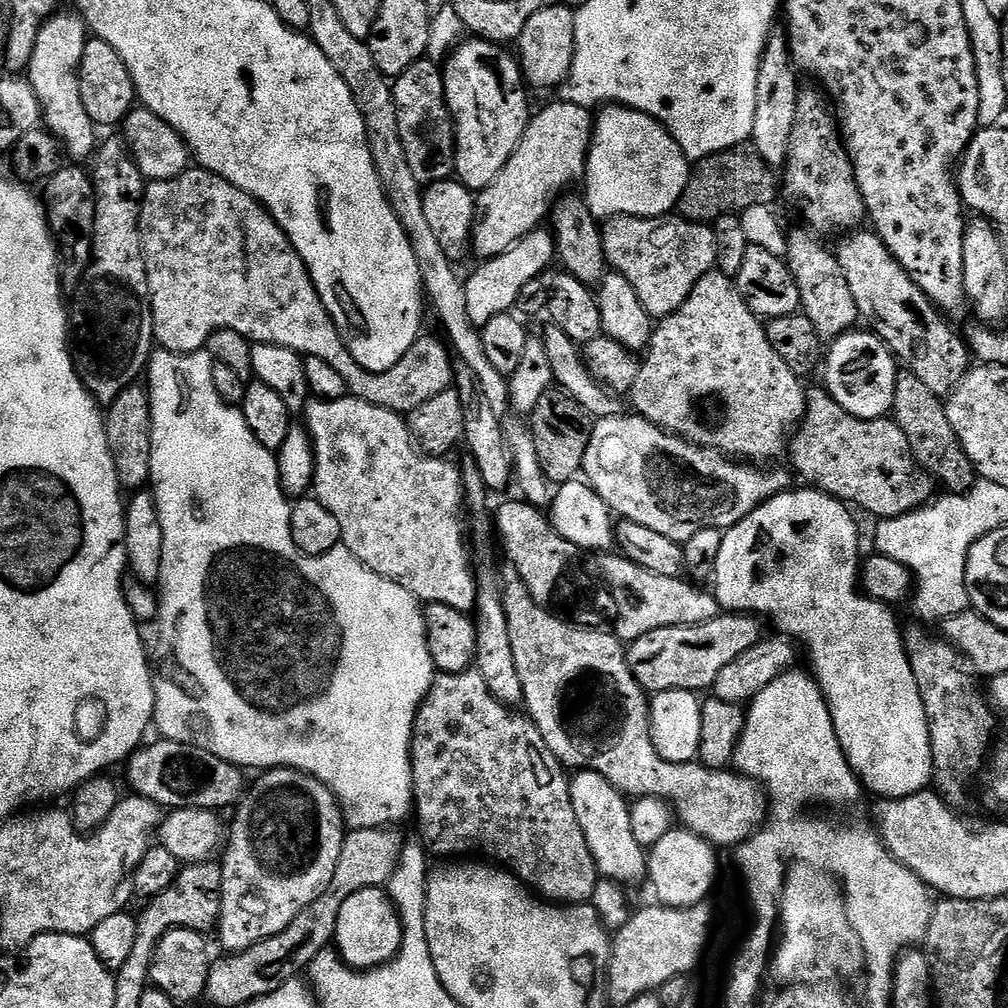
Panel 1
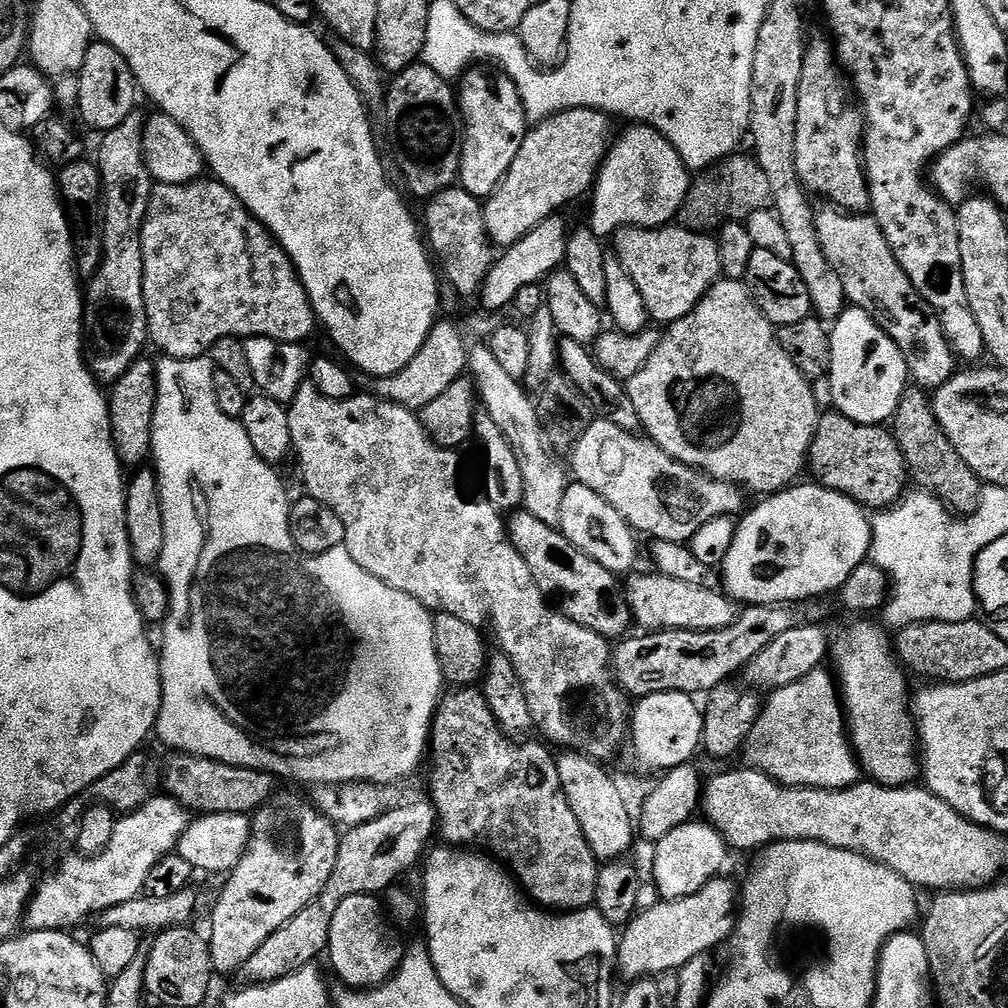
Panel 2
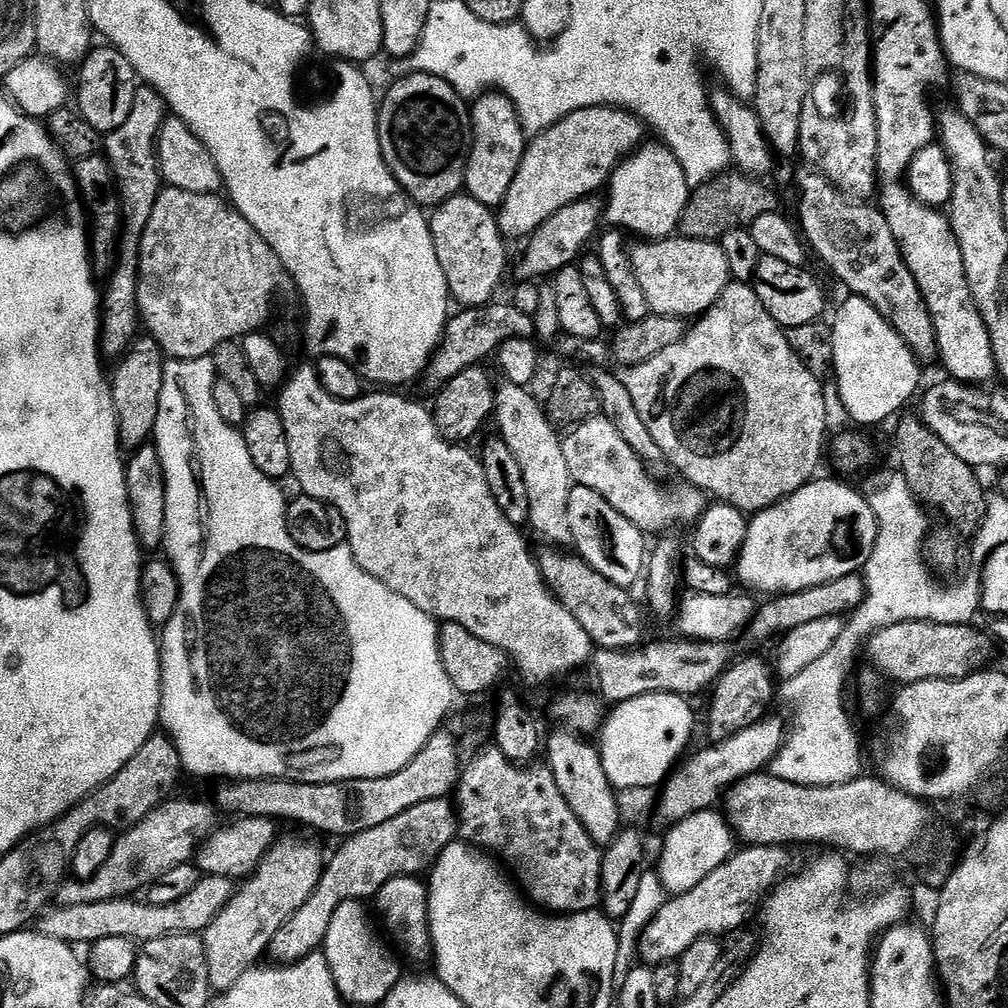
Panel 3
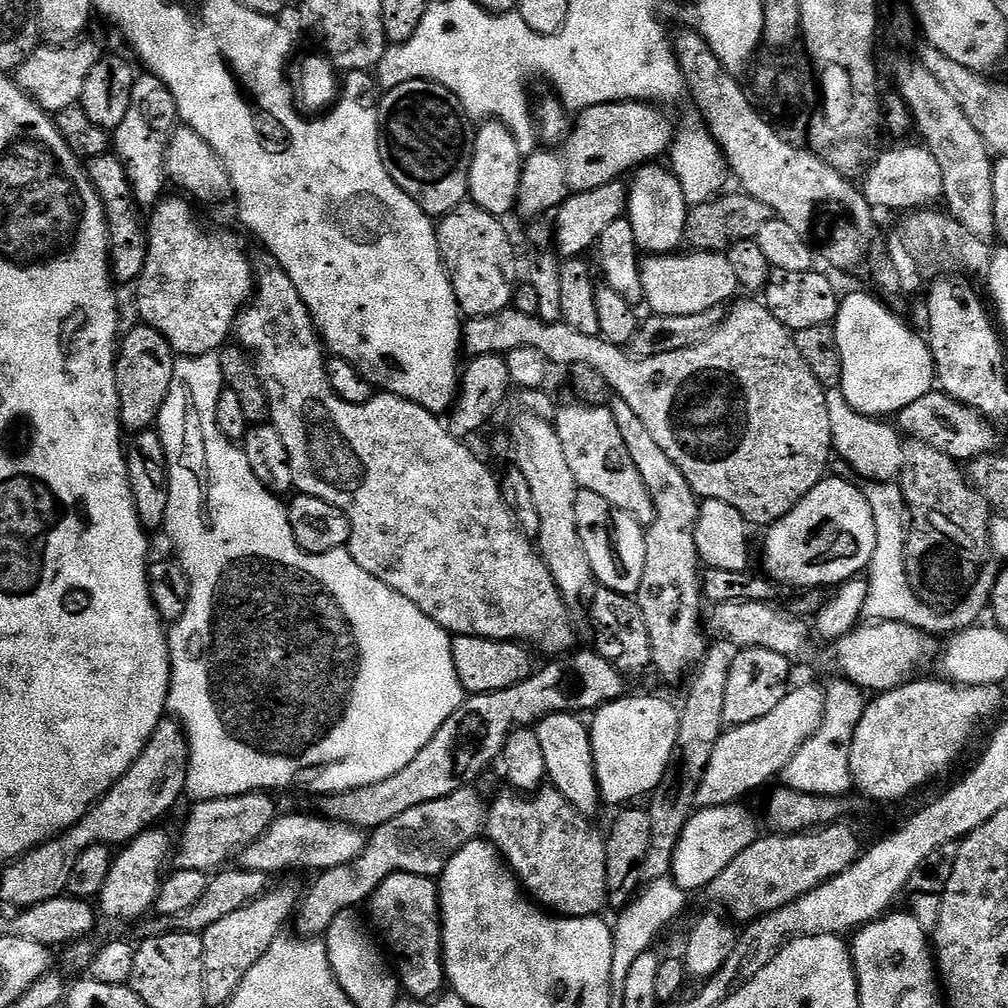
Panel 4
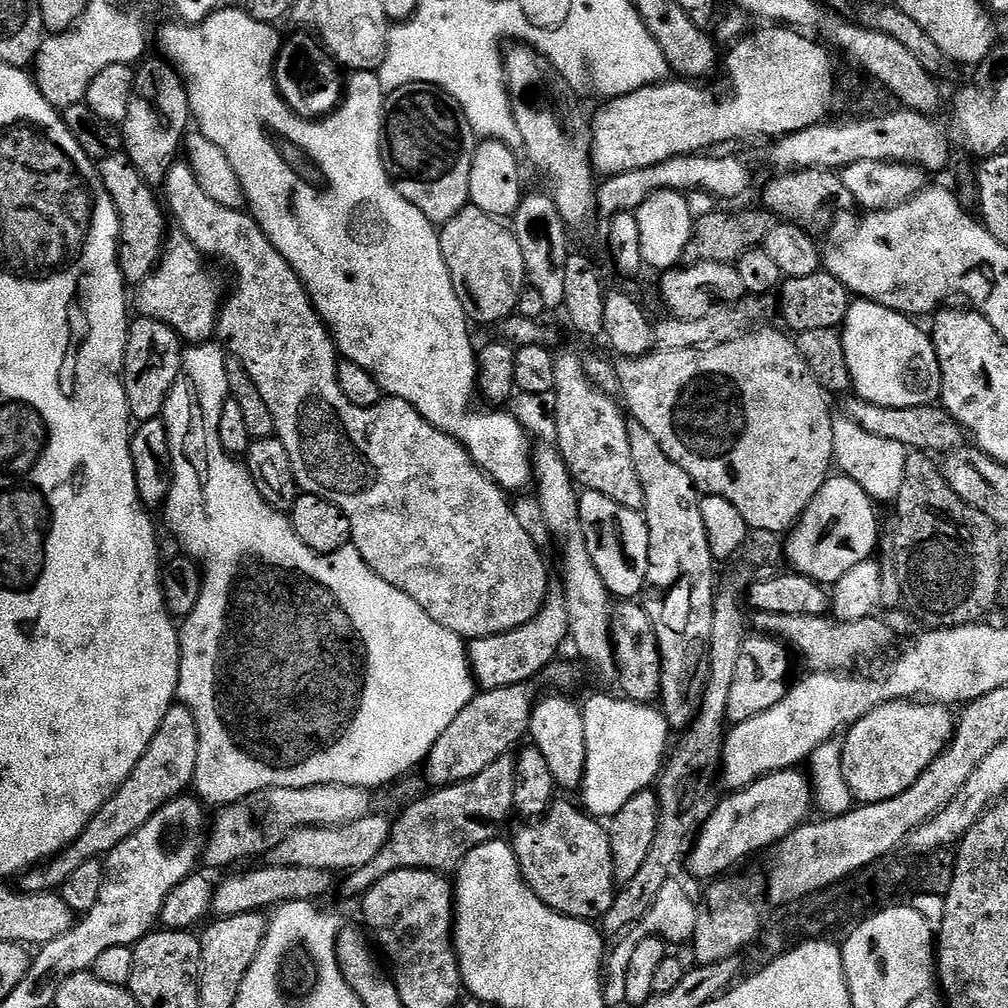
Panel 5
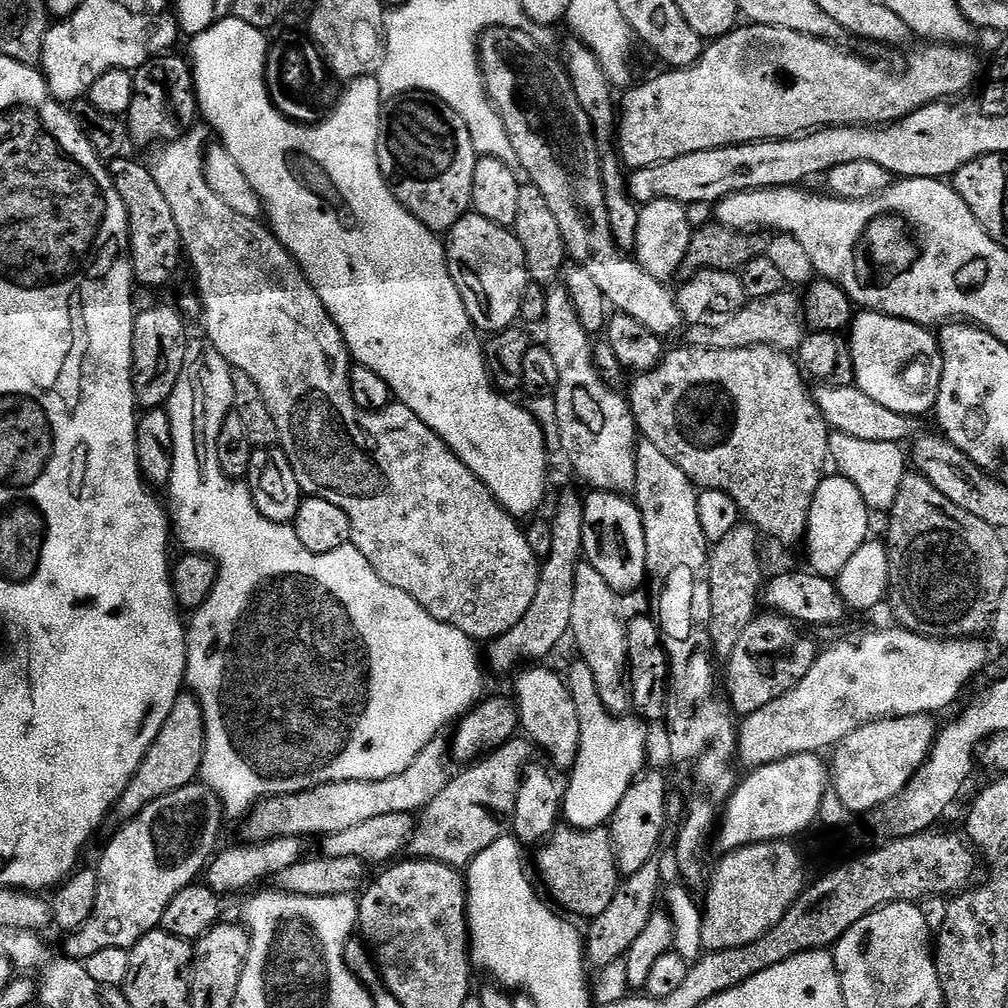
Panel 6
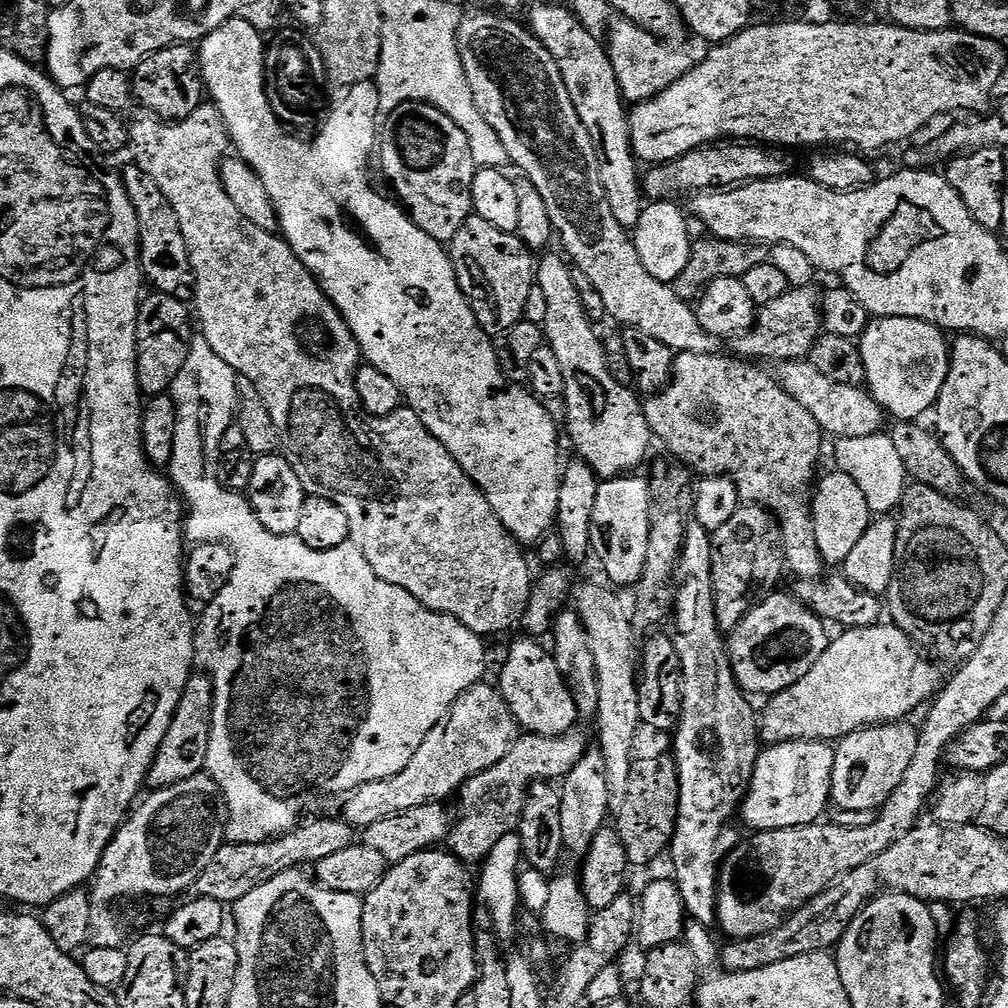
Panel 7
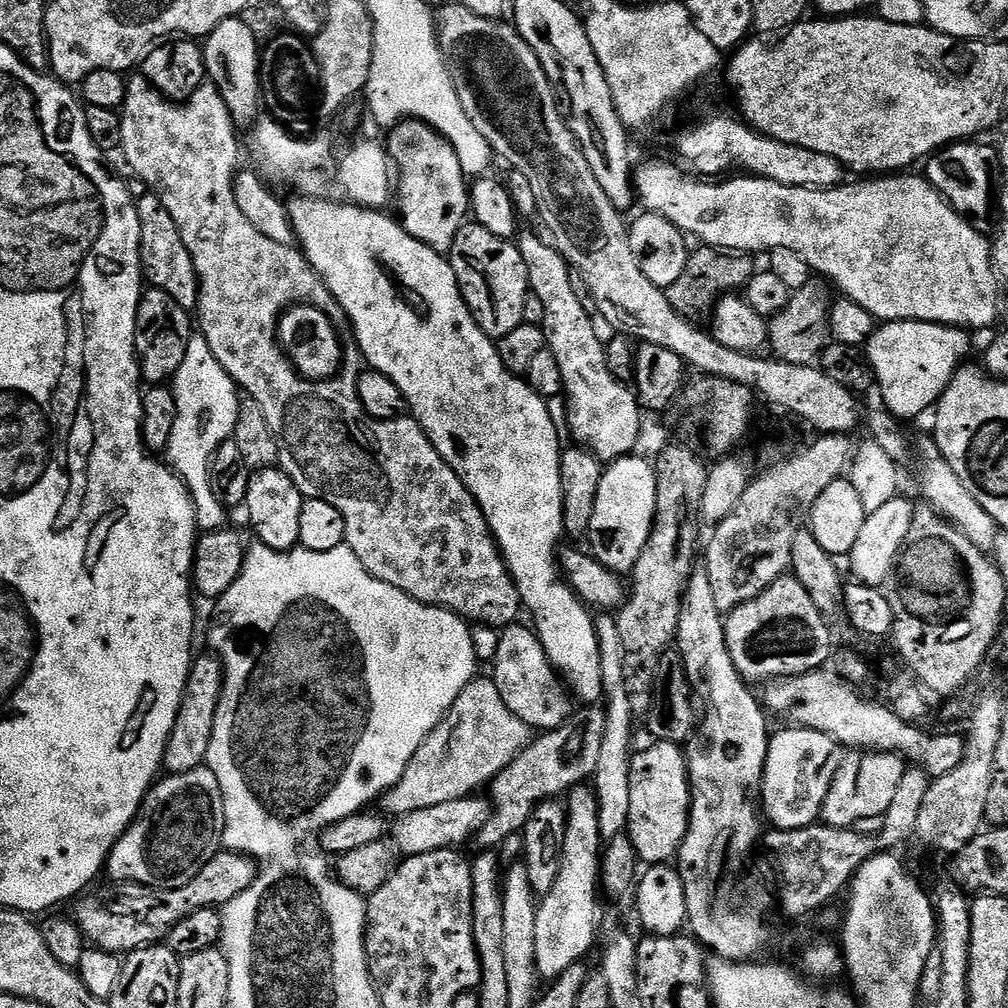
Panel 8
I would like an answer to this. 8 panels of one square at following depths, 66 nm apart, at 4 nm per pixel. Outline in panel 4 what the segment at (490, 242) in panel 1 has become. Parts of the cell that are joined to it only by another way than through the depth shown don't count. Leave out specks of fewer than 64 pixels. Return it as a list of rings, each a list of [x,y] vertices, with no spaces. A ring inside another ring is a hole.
[[[639,100],[614,102],[602,106],[590,106],[575,117],[564,143],[562,151],[543,152],[537,150],[524,162],[524,173],[520,179],[520,199],[518,212],[528,218],[540,218],[543,212],[551,213],[560,207],[576,192],[589,192],[598,186],[606,186],[610,182],[635,173],[636,169],[659,161],[660,155],[667,153],[674,143],[674,127],[659,107]]]

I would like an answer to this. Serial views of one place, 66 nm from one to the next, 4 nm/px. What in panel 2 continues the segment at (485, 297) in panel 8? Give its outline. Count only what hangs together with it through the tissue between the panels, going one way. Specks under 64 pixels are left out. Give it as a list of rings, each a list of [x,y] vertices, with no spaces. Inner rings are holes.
[[[459,186],[442,190],[425,204],[428,205],[424,208],[422,228],[426,233],[426,244],[431,255],[438,261],[443,277],[445,274],[448,278],[447,285],[459,297],[475,297],[484,287],[484,279],[490,274],[498,256],[497,249],[488,237],[488,227],[484,221],[484,204],[477,196]]]

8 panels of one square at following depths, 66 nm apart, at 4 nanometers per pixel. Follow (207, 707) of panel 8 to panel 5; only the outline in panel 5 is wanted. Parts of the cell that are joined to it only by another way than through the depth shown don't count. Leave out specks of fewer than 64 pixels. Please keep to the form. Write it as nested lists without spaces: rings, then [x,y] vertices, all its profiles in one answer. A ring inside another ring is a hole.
[[[179,702],[173,703],[166,710],[166,718],[158,726],[150,746],[146,746],[146,754],[138,758],[138,766],[130,770],[130,778],[122,782],[122,786],[98,810],[98,814],[78,834],[76,841],[65,848],[58,856],[23,873],[23,891],[26,892],[56,892],[82,862],[100,860],[113,852],[119,844],[126,842],[130,834],[134,834],[142,828],[154,816],[166,802],[175,800],[177,796],[185,795],[190,785],[196,778],[198,766],[198,724],[194,722],[194,714],[186,705]]]

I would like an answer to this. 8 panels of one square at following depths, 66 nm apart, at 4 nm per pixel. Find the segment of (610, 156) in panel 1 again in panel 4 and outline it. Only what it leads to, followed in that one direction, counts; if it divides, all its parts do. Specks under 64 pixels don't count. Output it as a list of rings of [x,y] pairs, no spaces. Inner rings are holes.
[[[653,162],[636,169],[628,184],[626,219],[630,226],[634,226],[634,238],[644,254],[672,254],[685,243],[684,231],[690,206],[682,194],[678,178],[667,167],[660,166]]]

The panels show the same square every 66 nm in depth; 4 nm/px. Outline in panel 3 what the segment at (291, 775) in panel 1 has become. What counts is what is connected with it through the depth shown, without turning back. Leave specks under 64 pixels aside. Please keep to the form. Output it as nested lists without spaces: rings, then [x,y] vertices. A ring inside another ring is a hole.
[[[280,842],[265,854],[264,861],[258,865],[250,878],[245,879],[237,887],[230,902],[222,910],[222,914],[218,914],[218,918],[214,918],[214,922],[210,922],[210,926],[202,934],[206,946],[208,977],[213,993],[219,994],[230,990],[230,986],[234,986],[234,982],[238,982],[242,974],[246,974],[261,963],[260,955],[263,957],[267,953],[274,934],[278,934],[278,930],[282,930],[284,923],[299,910],[302,902],[306,902],[306,898],[314,894],[318,882],[324,876],[325,867],[326,856],[320,853],[320,848],[316,844]]]

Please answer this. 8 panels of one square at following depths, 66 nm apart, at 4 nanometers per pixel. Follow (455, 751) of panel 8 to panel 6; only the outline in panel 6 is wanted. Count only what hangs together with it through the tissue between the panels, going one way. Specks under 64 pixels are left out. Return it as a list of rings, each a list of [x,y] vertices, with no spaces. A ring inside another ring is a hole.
[[[437,738],[431,740],[428,745],[402,770],[402,774],[394,774],[390,778],[381,780],[355,780],[354,782],[338,782],[337,784],[319,784],[305,792],[295,792],[289,796],[271,796],[268,800],[262,800],[255,808],[247,813],[248,836],[247,843],[264,844],[268,840],[277,840],[283,836],[317,836],[323,838],[330,834],[342,834],[342,830],[351,830],[353,826],[359,826],[362,822],[370,822],[370,818],[383,818],[385,814],[413,814],[419,813],[448,784],[450,779],[450,744],[447,739]]]

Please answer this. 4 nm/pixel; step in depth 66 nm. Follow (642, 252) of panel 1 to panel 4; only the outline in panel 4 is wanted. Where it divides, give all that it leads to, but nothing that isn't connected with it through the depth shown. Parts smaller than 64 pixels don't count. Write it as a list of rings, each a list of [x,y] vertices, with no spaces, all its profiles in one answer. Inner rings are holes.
[[[684,250],[679,254],[652,254],[641,263],[640,273],[642,274],[644,304],[647,307],[652,307],[649,309],[657,316],[702,314],[711,308],[719,308],[727,305],[737,295],[735,292],[738,292],[738,285],[734,278],[734,269],[730,266],[727,255],[718,252]]]

